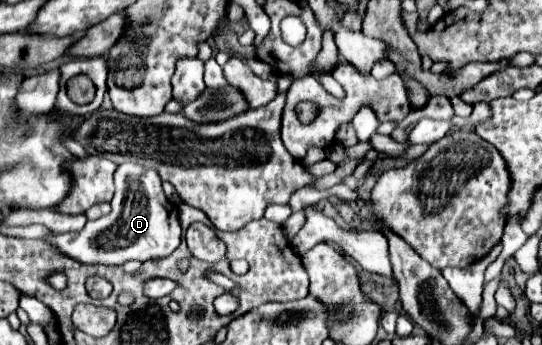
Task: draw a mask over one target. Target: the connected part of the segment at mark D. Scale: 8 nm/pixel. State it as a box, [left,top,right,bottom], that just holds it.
[44,164,180,266]

